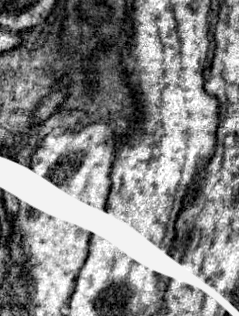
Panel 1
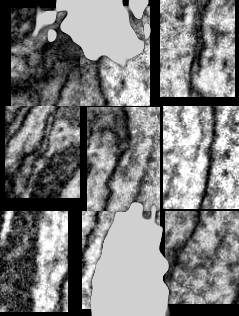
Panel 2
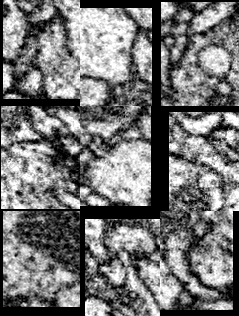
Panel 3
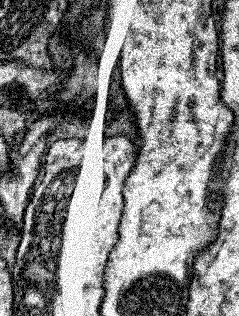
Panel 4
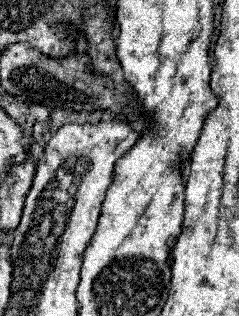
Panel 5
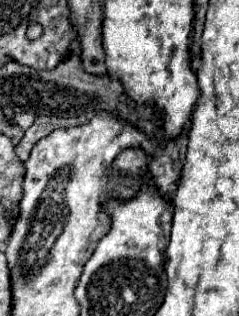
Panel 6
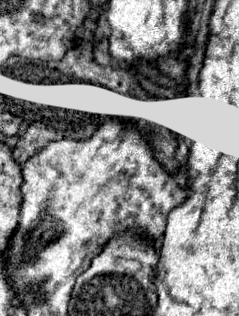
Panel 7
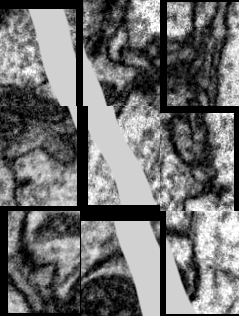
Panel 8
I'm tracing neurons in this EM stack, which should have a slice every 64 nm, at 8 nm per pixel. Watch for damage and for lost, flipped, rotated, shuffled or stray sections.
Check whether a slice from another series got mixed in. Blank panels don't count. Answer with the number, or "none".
3

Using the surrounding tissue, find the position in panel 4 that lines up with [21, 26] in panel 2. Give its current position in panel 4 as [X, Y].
[15, 31]

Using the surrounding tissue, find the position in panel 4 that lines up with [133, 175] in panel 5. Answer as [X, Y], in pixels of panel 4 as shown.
[144, 188]

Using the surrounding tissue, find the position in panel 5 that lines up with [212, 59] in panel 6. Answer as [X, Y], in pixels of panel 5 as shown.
[226, 59]

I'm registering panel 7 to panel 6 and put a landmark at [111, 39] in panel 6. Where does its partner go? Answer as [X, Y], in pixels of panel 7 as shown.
[114, 35]

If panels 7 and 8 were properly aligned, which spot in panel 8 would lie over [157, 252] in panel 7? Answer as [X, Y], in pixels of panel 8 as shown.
[186, 226]

